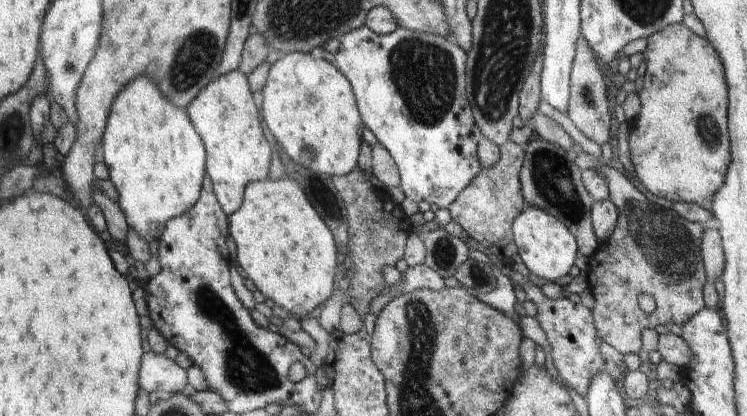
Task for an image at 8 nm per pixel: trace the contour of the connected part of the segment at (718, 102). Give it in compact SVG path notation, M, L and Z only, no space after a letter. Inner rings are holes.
M682 23L668 25L664 30L650 35L642 54L646 76L643 77L639 96L641 110L634 120L628 121L630 160L635 168L633 173L656 196L674 202L697 204L711 212L713 198L724 184L731 161L726 126L728 92L718 54L706 38L689 31Z

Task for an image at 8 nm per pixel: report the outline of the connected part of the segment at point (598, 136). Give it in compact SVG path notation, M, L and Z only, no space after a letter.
M580 35L577 40L575 57L571 68L570 100L567 116L572 120L574 126L587 136L590 140L600 146L608 142L610 138L610 108L608 107L608 97L606 88L606 72L599 58L594 58L590 52L589 44L586 39Z

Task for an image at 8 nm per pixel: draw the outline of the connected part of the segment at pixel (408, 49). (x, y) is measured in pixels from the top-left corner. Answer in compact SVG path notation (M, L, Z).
M364 24L364 26L360 28L343 34L338 40L340 40L340 46L339 50L334 53L334 66L352 85L363 126L368 128L368 130L376 136L378 143L382 144L394 159L399 170L399 175L401 176L399 196L408 197L417 203L422 200L427 200L430 204L437 204L440 208L448 208L456 200L456 197L460 192L474 180L474 177L482 168L477 155L477 146L479 140L483 137L483 134L474 122L471 101L468 100L465 81L467 52L464 52L464 50L462 50L462 48L460 48L454 41L447 39L446 37L411 31L404 27L398 27L392 34L379 35L372 32L372 30Z

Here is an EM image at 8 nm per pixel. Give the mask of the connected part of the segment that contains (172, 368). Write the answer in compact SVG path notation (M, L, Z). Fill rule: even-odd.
M146 350L139 368L139 386L147 393L162 390L168 394L189 392L187 370L164 354Z

